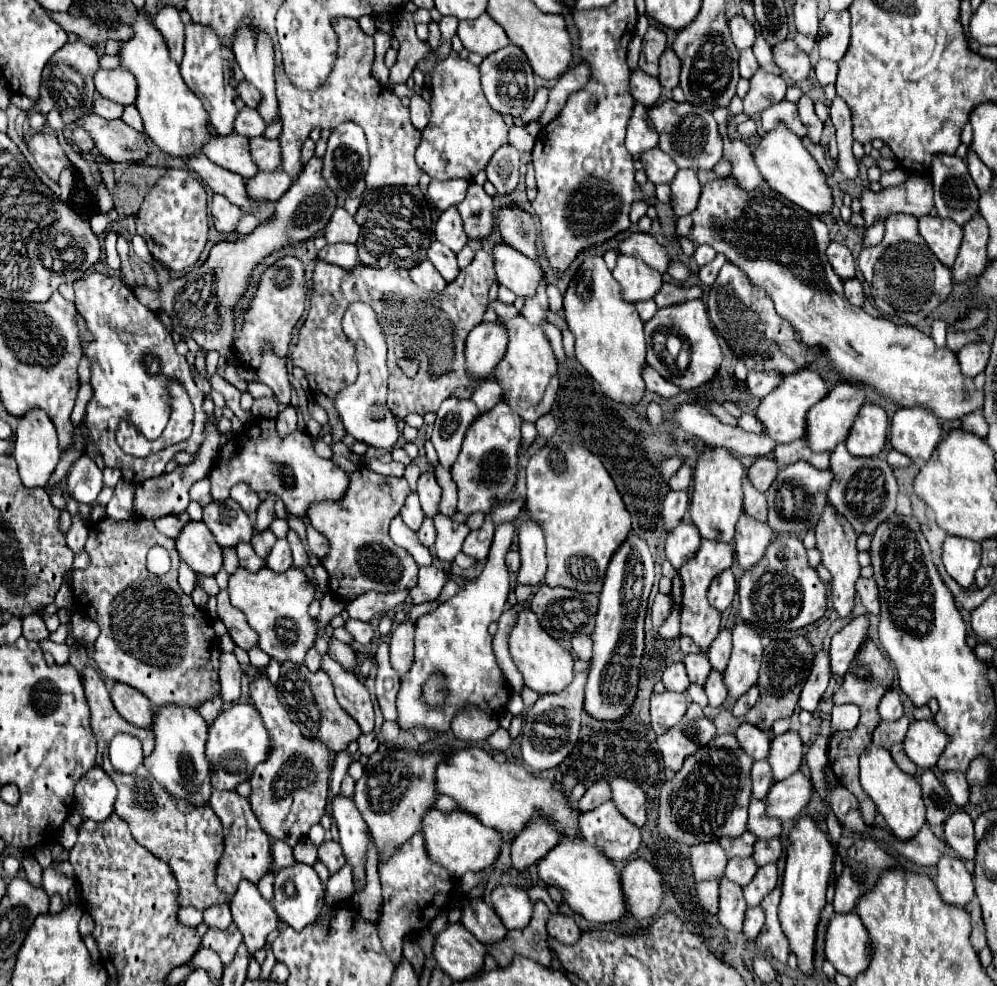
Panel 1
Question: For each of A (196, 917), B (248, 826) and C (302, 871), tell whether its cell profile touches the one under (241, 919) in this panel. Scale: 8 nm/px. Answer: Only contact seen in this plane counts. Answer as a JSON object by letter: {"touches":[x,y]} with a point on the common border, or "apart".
{"A":"apart","B":{"touches":[240,883]},"C":{"touches":[276,914]}}

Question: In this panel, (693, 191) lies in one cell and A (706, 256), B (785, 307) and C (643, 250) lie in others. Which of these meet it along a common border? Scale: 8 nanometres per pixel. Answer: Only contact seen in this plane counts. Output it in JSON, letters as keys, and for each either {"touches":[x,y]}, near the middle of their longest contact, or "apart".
{"A":"apart","B":{"touches":[698,200]},"C":"apart"}

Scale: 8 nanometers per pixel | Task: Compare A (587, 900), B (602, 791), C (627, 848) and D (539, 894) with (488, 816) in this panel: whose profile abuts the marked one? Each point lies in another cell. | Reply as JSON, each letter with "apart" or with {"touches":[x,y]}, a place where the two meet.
{"A":{"touches":[568,837]},"B":{"touches":[577,807]},"C":{"touches":[578,824]},"D":"apart"}

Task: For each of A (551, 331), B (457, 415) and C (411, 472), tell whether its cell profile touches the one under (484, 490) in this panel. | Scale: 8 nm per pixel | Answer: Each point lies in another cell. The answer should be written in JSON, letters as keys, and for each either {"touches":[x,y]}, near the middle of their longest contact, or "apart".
{"A":"apart","B":{"touches":[463,440]},"C":"apart"}

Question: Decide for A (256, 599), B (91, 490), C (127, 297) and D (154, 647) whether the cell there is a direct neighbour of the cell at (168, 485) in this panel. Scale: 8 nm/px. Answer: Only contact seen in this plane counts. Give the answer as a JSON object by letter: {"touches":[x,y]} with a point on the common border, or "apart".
{"A":"apart","B":"apart","C":{"touches":[204,437]},"D":{"touches":[144,517]}}

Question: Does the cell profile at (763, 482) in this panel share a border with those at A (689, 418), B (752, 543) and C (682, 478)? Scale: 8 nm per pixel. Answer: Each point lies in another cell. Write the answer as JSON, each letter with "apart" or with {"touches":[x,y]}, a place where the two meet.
{"A":{"touches":[763,456]},"B":"apart","C":"apart"}

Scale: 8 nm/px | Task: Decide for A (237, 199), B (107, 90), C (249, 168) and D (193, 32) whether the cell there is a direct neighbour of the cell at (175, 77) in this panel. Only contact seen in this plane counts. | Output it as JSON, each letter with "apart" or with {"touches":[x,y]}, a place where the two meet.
{"A":{"touches":[192,156]},"B":{"touches":[134,78]},"C":{"touches":[206,142]},"D":{"touches":[202,103]}}

